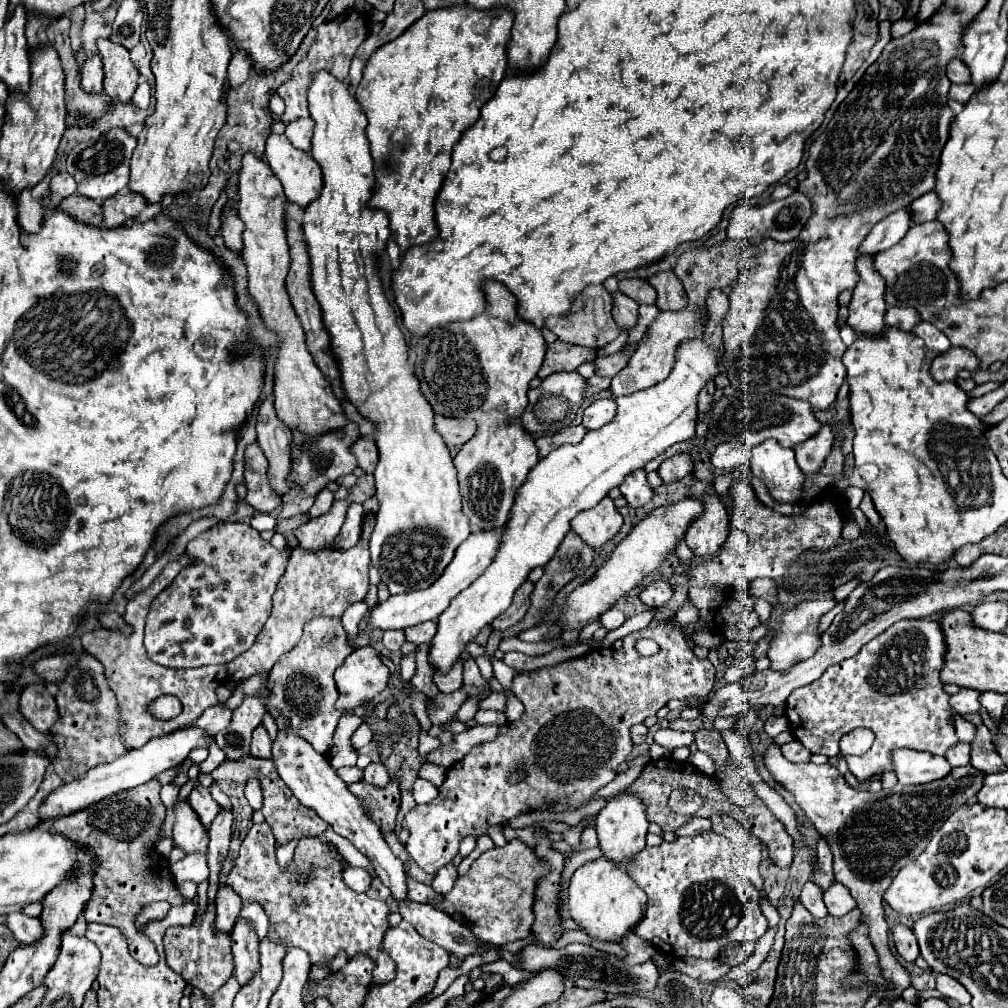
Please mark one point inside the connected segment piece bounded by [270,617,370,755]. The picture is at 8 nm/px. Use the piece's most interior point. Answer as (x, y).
(303, 690)

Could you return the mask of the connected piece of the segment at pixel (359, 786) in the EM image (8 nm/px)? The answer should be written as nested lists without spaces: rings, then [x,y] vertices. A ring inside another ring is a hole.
[[[392,779],[386,787],[374,787],[364,781],[352,783],[350,793],[354,793],[367,816],[374,822],[382,833],[392,833],[396,825],[398,807],[400,807],[400,781]]]

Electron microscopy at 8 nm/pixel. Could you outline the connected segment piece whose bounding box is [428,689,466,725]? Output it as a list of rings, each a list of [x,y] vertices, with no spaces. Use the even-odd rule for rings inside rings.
[[[458,689],[454,693],[450,693],[450,695],[440,693],[440,695],[434,697],[434,701],[436,701],[436,709],[428,717],[430,717],[432,725],[440,725],[440,723],[446,723],[446,721],[450,721],[454,717],[454,713],[466,701],[466,695],[464,695],[462,689]]]

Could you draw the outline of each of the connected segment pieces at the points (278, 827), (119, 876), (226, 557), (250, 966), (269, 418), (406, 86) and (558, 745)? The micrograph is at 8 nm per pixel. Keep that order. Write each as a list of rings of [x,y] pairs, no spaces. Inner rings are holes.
[[[246,755],[246,757],[238,759],[238,761],[226,759],[210,775],[212,775],[214,781],[228,779],[228,781],[242,781],[242,783],[246,783],[250,777],[258,777],[260,779],[260,783],[262,783],[262,795],[264,795],[264,807],[262,807],[264,809],[264,817],[266,817],[266,823],[272,827],[272,833],[274,833],[278,845],[288,843],[292,839],[316,837],[316,835],[322,835],[326,829],[330,829],[330,825],[324,823],[314,813],[314,809],[308,809],[302,803],[298,803],[298,799],[294,799],[294,793],[290,791],[290,787],[286,787],[286,783],[282,783],[280,775],[276,773],[272,759],[254,759],[252,755]]]
[[[152,779],[150,783],[106,797],[82,811],[64,815],[56,819],[50,829],[82,841],[96,851],[100,865],[94,875],[94,893],[84,915],[90,923],[104,923],[122,929],[128,937],[132,957],[144,965],[154,965],[158,961],[158,951],[150,941],[136,941],[136,917],[148,903],[154,901],[168,901],[170,905],[184,903],[172,881],[168,859],[162,855],[156,857],[156,851],[150,849],[150,843],[156,841],[166,815],[166,807],[158,797],[160,787],[160,781]]]
[[[218,523],[190,541],[186,555],[192,559],[192,563],[180,571],[172,585],[162,591],[150,607],[144,635],[148,657],[164,667],[174,669],[228,663],[256,643],[260,629],[270,617],[272,595],[276,591],[278,579],[286,573],[290,549],[274,549],[248,523]]]
[[[240,919],[240,921],[234,925],[230,937],[232,937],[232,953],[234,953],[234,965],[236,965],[234,975],[236,975],[238,983],[244,985],[244,983],[250,981],[250,977],[252,977],[254,971],[258,969],[258,935],[254,933],[254,925],[252,925],[252,923],[248,923],[246,919]]]
[[[266,397],[258,407],[256,431],[258,431],[258,445],[262,447],[268,459],[270,485],[278,495],[284,495],[290,490],[289,483],[284,479],[290,475],[292,431],[276,417],[272,397]]]
[[[464,3],[448,9],[426,11],[398,39],[382,45],[364,67],[362,81],[356,87],[356,99],[368,117],[366,135],[374,157],[376,185],[370,205],[390,215],[390,229],[396,233],[402,251],[430,243],[438,237],[434,201],[450,169],[452,147],[460,135],[478,121],[482,105],[494,95],[500,81],[506,77],[512,21],[514,13],[508,7],[480,11]],[[482,17],[490,17],[492,25],[486,33],[476,33],[474,25]]]
[[[664,621],[652,623],[652,625],[648,625],[648,627],[644,627],[644,629],[636,631],[636,633],[626,635],[626,637],[624,637],[624,649],[620,649],[620,651],[616,651],[616,649],[612,651],[612,647],[602,647],[602,649],[594,649],[592,653],[588,651],[584,657],[570,659],[570,661],[564,661],[564,663],[554,665],[554,667],[538,669],[538,671],[534,671],[534,673],[530,673],[530,675],[516,675],[516,677],[514,677],[514,683],[512,683],[512,691],[514,691],[514,695],[516,695],[516,697],[524,703],[524,707],[526,707],[522,719],[520,719],[520,721],[506,723],[506,725],[500,729],[498,737],[496,737],[492,743],[480,743],[480,745],[472,747],[470,753],[468,753],[464,759],[460,759],[458,763],[454,763],[454,765],[448,769],[446,779],[444,779],[444,783],[442,783],[442,787],[440,787],[440,795],[438,795],[434,801],[426,803],[426,805],[416,805],[416,807],[404,817],[402,829],[406,829],[406,831],[410,833],[410,837],[408,837],[408,853],[412,855],[412,859],[416,861],[418,867],[422,867],[426,873],[432,873],[432,875],[434,875],[438,869],[442,869],[444,865],[448,865],[448,863],[458,855],[458,845],[460,845],[460,841],[462,841],[464,837],[468,837],[468,835],[472,835],[472,837],[486,835],[488,827],[504,825],[504,823],[508,823],[510,819],[528,813],[528,809],[530,809],[530,811],[550,811],[550,809],[552,809],[552,811],[558,811],[558,813],[560,813],[560,811],[576,811],[576,809],[588,805],[592,799],[596,799],[596,793],[598,793],[602,787],[606,787],[606,785],[618,775],[618,765],[628,759],[628,755],[630,755],[630,751],[632,751],[632,745],[634,745],[634,743],[632,743],[632,737],[630,737],[630,727],[632,727],[632,725],[642,723],[646,717],[654,715],[660,707],[664,707],[664,705],[666,705],[668,701],[672,701],[672,699],[692,699],[692,697],[694,697],[702,699],[705,703],[708,701],[708,695],[712,691],[712,687],[714,687],[714,665],[712,665],[708,659],[698,659],[698,657],[690,651],[688,641],[686,641],[684,637],[680,637],[678,631],[666,627]],[[638,639],[652,639],[652,641],[656,641],[658,647],[660,647],[660,651],[658,651],[656,655],[652,655],[652,657],[642,657],[642,655],[636,651],[636,647],[634,647]],[[522,771],[524,771],[524,779],[520,779],[518,783],[512,783],[512,781],[510,781],[510,775],[512,775],[512,773],[522,773]]]

